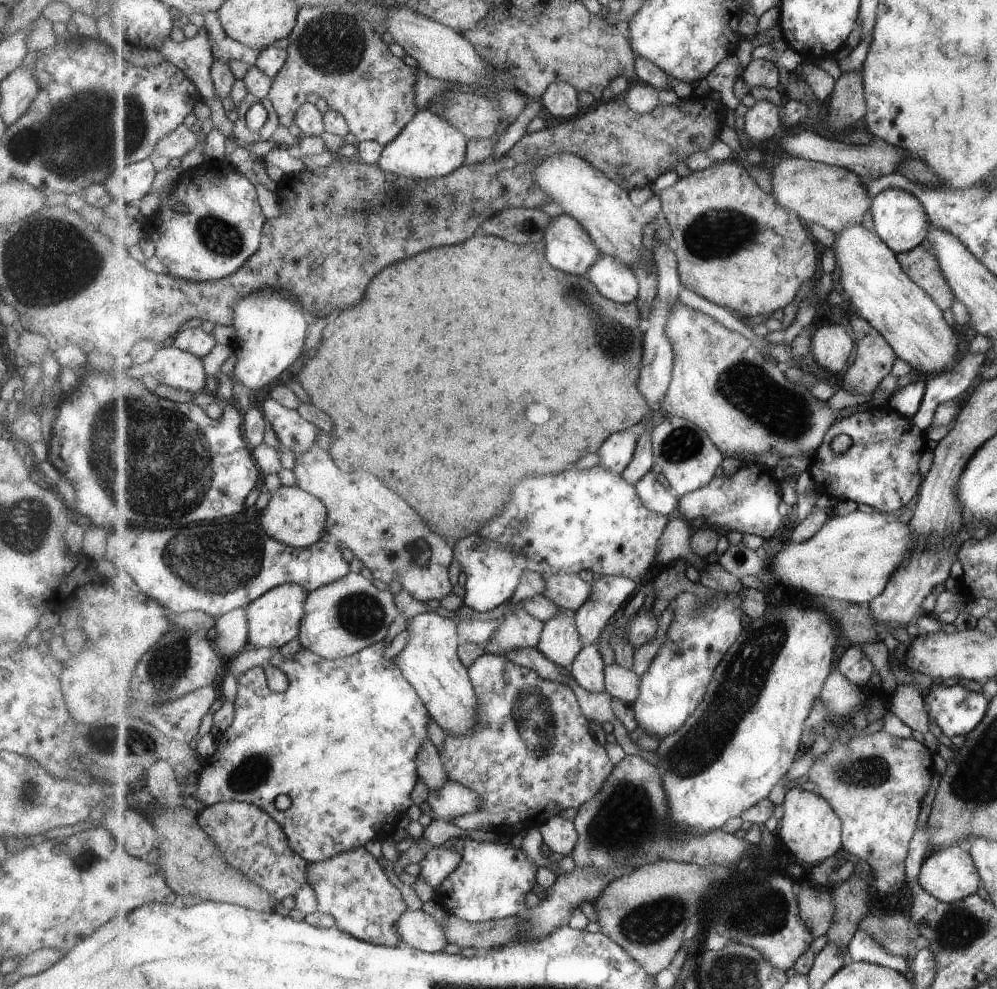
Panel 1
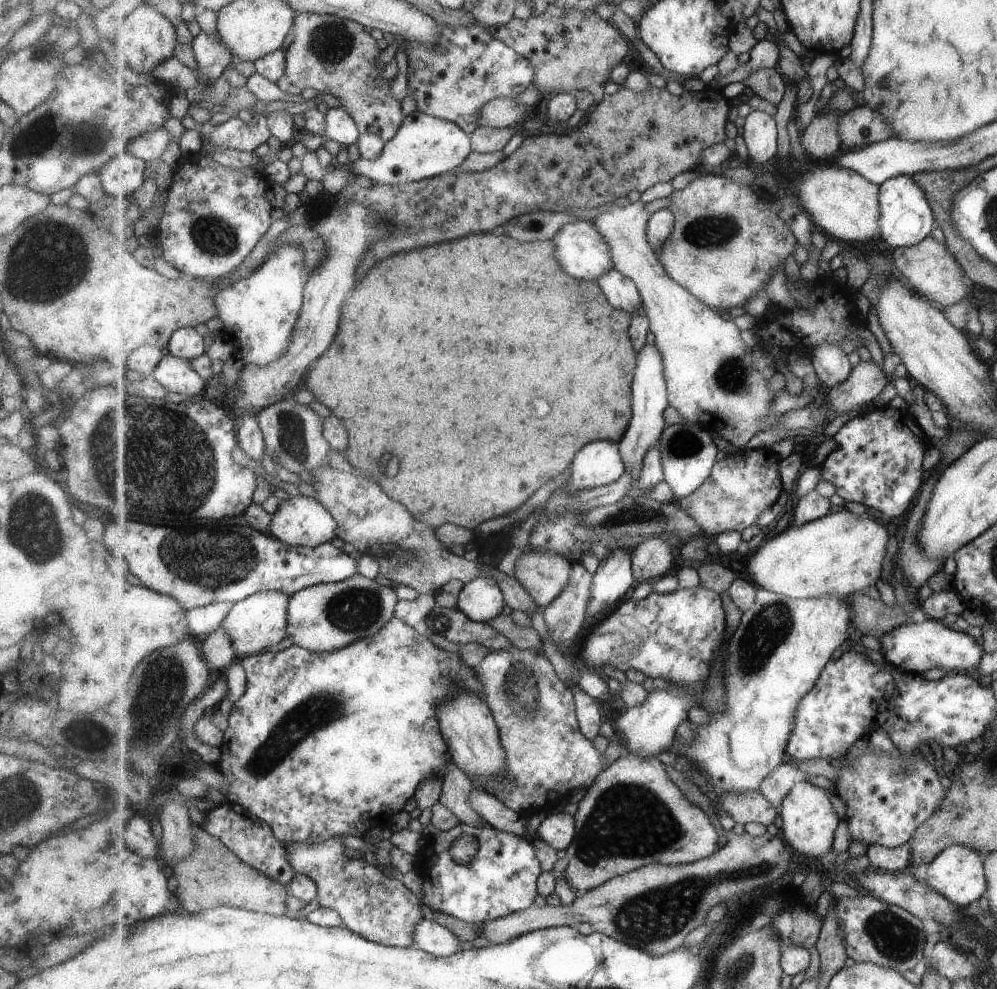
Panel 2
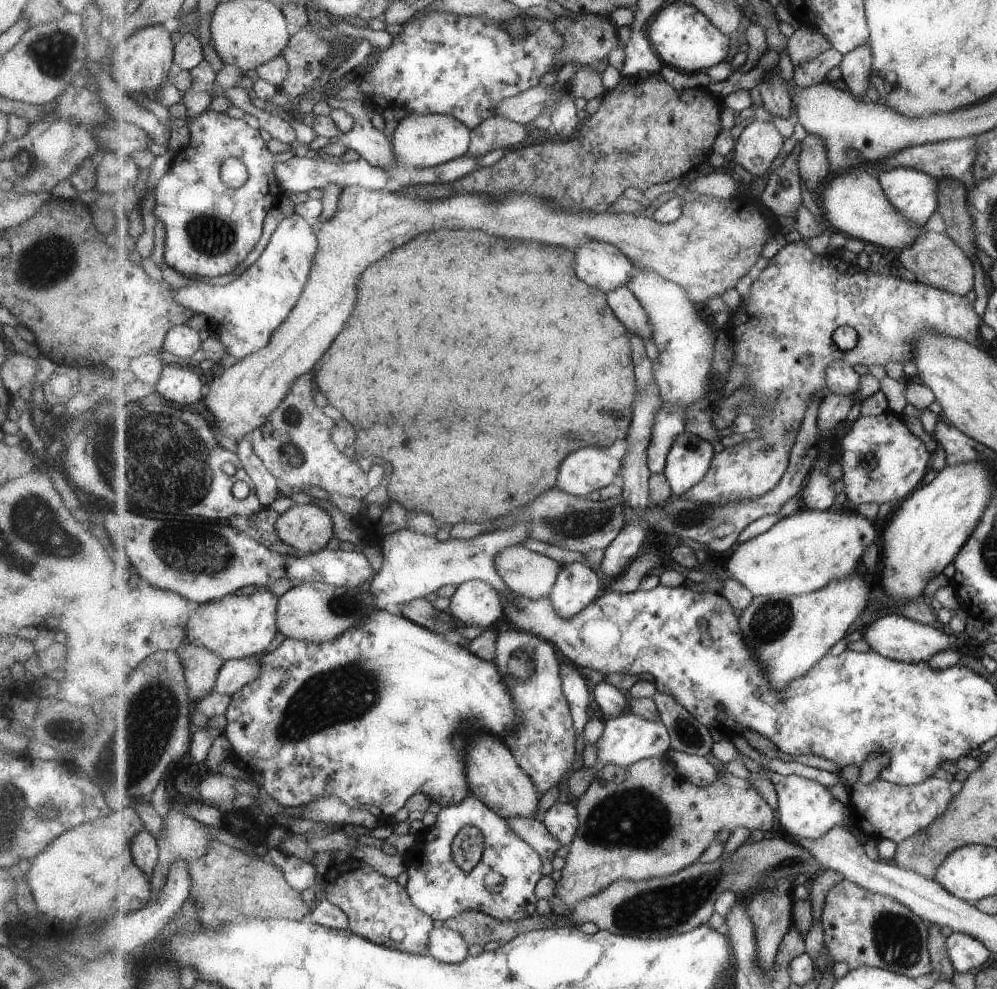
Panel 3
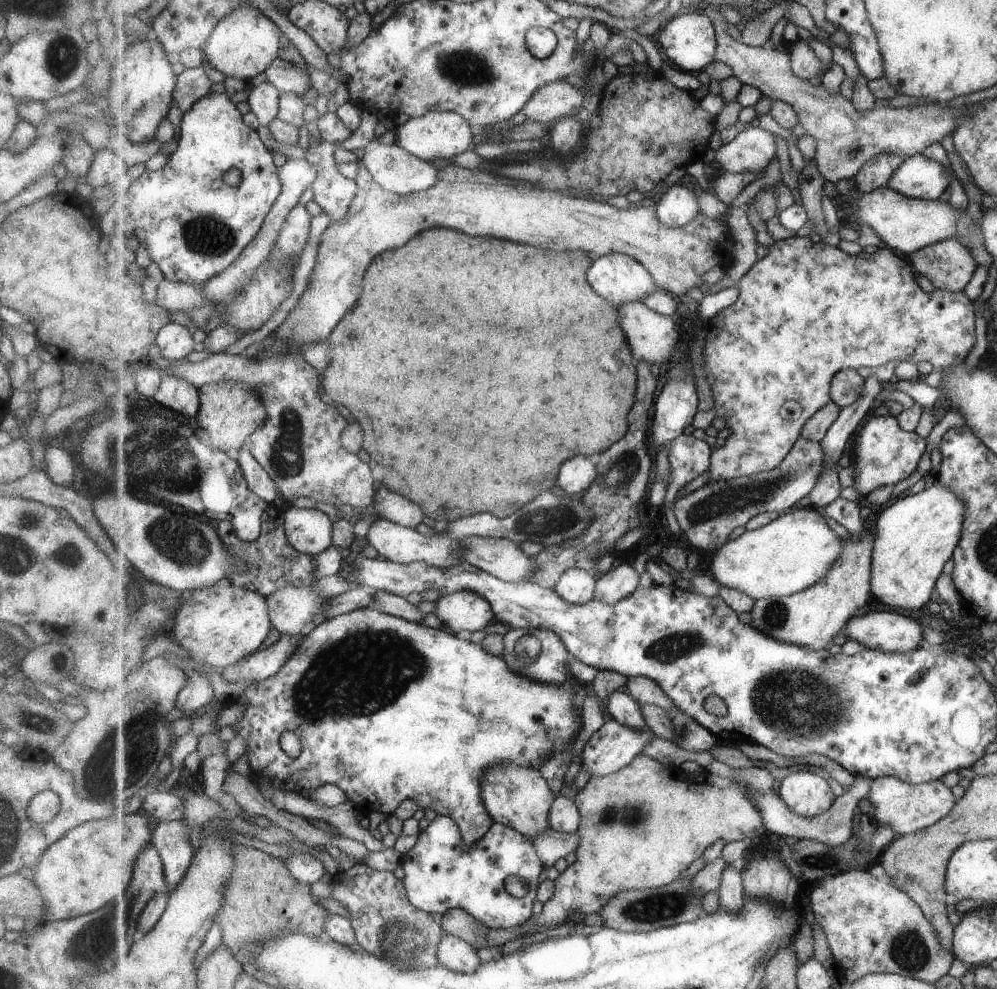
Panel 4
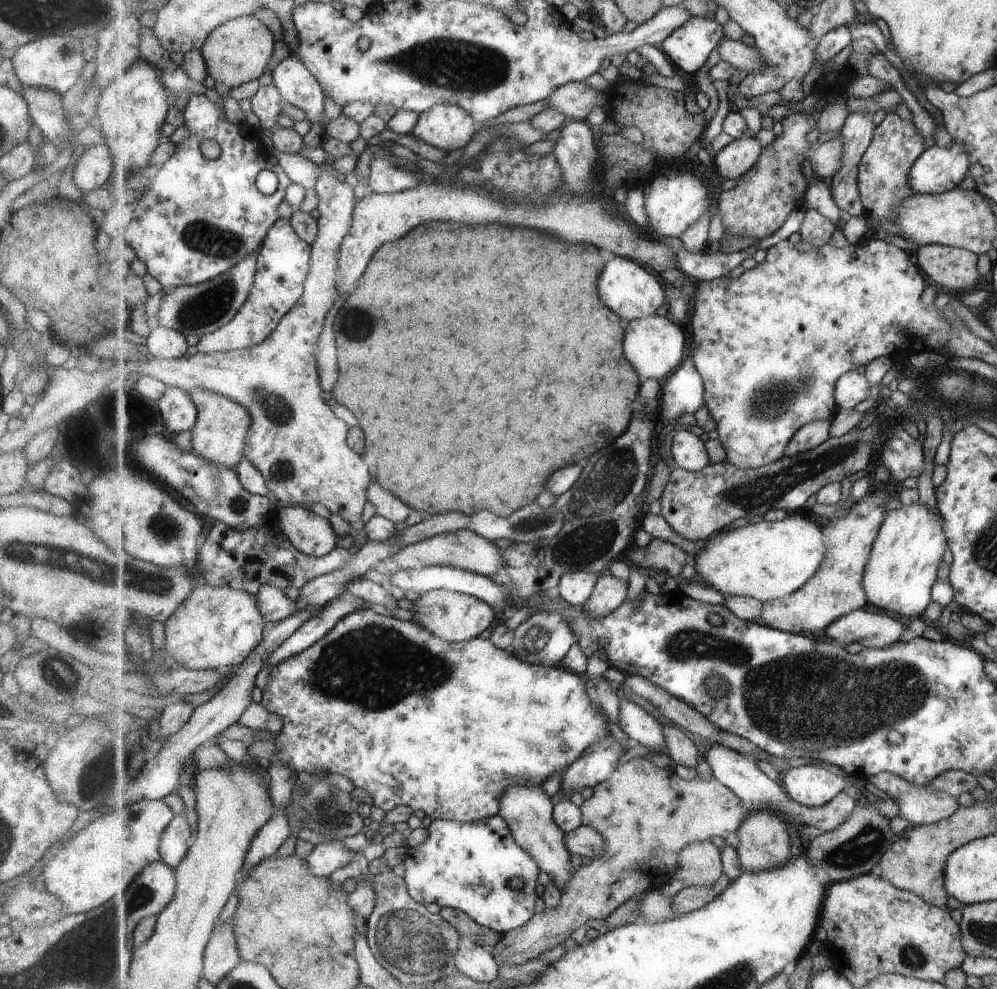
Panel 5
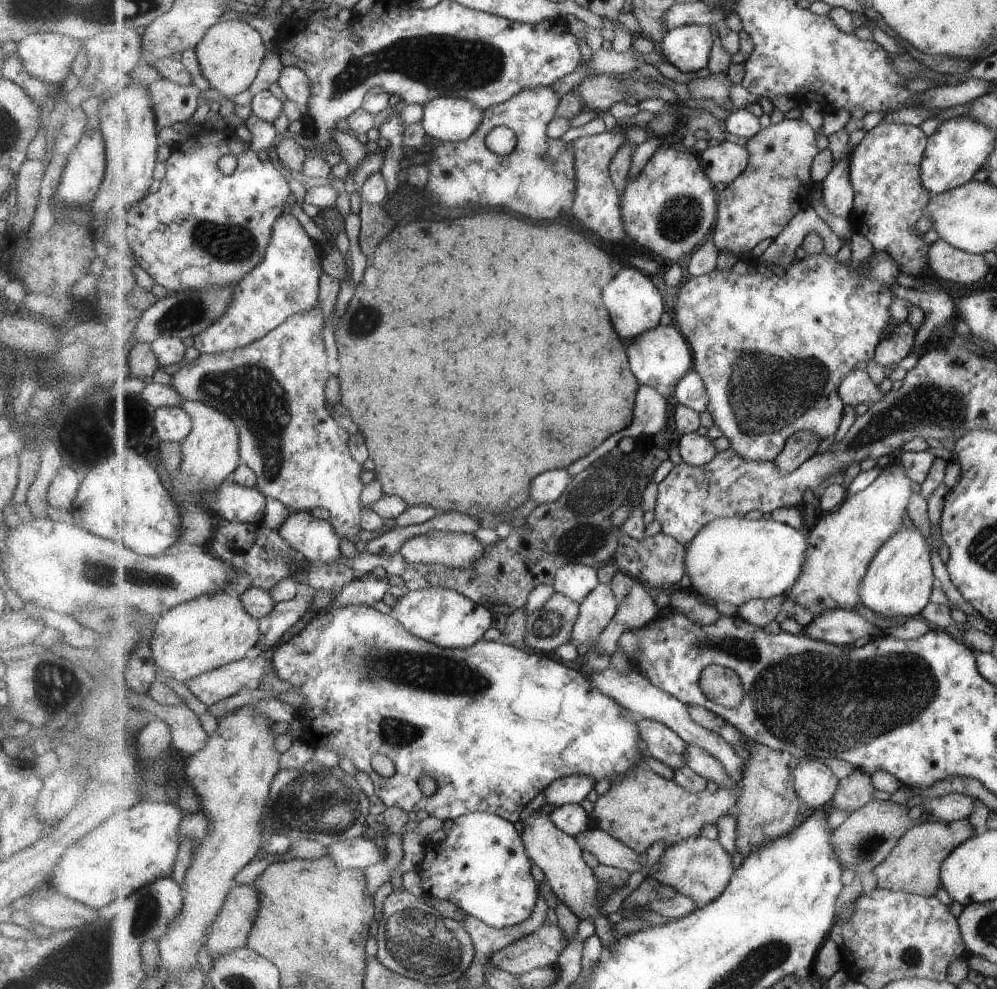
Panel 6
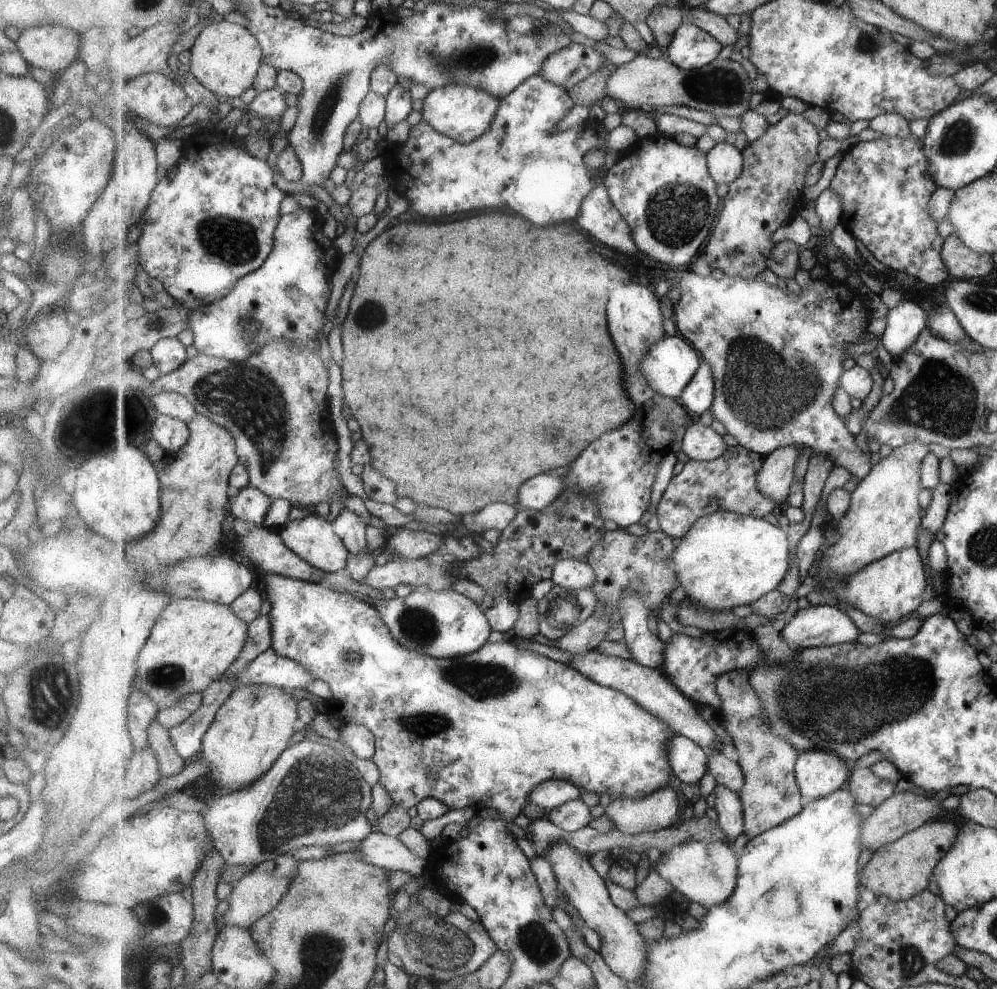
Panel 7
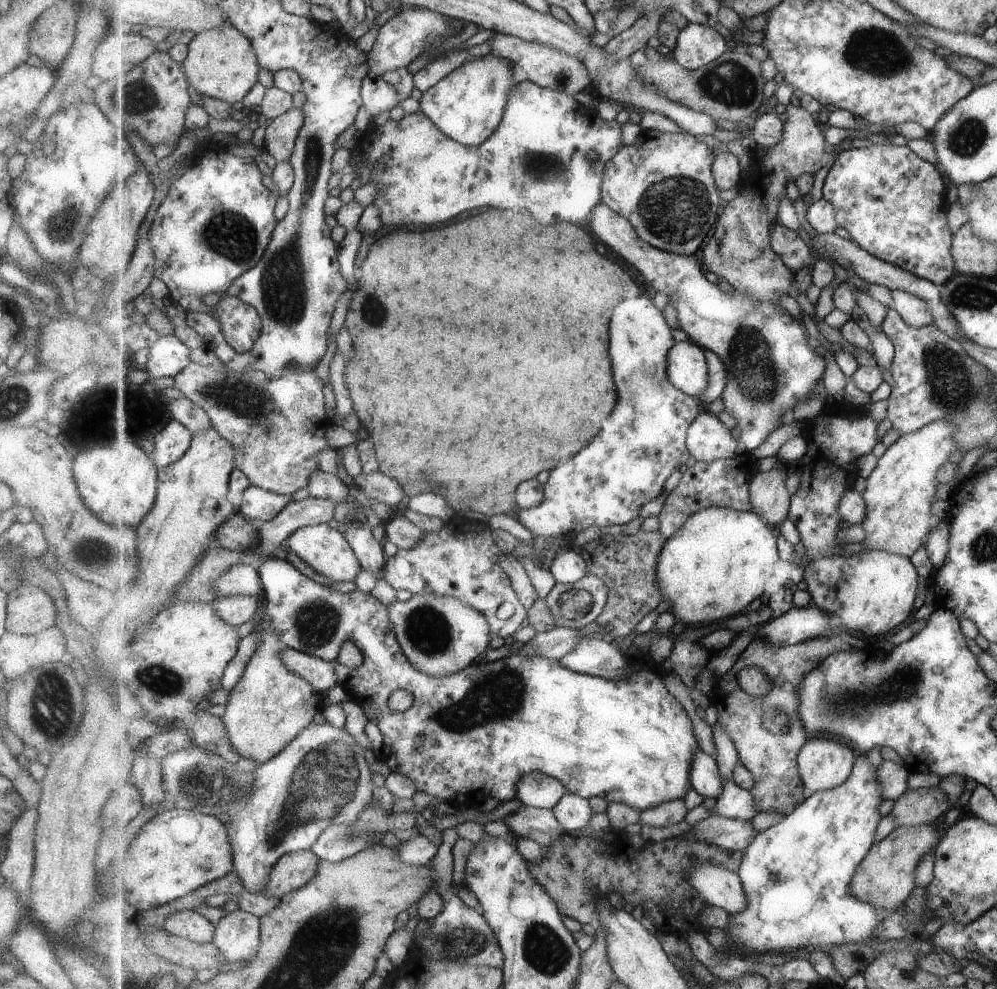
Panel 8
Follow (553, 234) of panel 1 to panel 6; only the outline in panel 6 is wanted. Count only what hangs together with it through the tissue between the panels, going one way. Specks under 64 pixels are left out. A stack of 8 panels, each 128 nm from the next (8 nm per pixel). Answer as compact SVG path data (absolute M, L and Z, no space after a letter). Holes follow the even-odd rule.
M627 263L623 265L625 267L619 270L619 274L605 286L605 306L609 306L609 312L613 314L613 324L617 326L619 334L627 344L636 341L641 334L661 324L661 316L667 311L667 299L661 296L659 288L644 271L633 268Z

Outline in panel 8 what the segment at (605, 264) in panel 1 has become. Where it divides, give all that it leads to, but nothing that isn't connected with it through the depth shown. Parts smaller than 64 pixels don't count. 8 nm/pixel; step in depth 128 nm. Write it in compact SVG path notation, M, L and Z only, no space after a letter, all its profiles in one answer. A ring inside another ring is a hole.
M690 340L677 342L668 353L668 378L687 395L700 398L708 388L709 371L706 350Z

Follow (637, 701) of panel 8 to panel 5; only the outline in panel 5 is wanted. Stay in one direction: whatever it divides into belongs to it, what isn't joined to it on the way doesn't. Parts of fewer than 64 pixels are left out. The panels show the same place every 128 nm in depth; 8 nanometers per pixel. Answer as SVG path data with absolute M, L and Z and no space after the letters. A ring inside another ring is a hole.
M370 606L348 614L311 648L277 664L272 668L270 678L268 687L262 692L261 702L270 712L278 713L284 723L273 740L279 750L268 763L279 760L285 764L291 762L297 773L307 772L312 776L343 774L349 780L353 780L357 788L366 790L372 797L373 805L385 813L397 806L410 806L415 812L422 810L432 821L449 819L459 822L481 822L495 817L501 812L501 798L505 796L505 790L513 786L542 786L545 780L553 775L563 776L569 770L569 766L580 761L593 745L601 742L601 738L611 736L605 712L599 706L596 707L587 694L589 681L584 674L572 670L567 672L560 667L525 662L524 659L517 658L517 654L513 654L511 650L495 646L490 638L477 637L461 644L441 640L417 622L399 620L384 612L378 613Z

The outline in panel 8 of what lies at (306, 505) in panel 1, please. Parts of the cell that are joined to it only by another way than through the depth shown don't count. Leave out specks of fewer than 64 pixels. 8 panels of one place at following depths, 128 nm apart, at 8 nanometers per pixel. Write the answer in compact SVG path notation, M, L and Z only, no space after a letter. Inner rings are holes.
M329 524L310 525L297 530L285 541L289 549L313 568L317 573L330 578L334 582L354 581L361 572L362 565L356 552L345 539L339 528L331 528Z

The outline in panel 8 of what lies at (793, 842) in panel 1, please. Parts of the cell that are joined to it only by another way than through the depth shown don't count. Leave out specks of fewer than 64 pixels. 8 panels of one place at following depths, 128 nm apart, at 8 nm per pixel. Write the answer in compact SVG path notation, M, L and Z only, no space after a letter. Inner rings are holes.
M809 739L798 757L800 776L808 794L842 786L851 777L857 760L857 752L838 739Z

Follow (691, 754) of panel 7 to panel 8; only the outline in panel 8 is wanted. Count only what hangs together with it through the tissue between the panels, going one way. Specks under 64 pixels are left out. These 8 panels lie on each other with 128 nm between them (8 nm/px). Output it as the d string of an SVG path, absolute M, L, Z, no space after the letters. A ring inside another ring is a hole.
M698 750L692 761L692 788L705 799L713 797L715 800L721 795L723 780L716 758Z

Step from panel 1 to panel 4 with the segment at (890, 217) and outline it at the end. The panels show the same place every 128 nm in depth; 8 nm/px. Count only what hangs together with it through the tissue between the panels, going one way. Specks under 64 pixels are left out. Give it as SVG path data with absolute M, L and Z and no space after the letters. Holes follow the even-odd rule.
M923 154L909 157L901 168L893 174L889 189L893 189L909 198L919 200L939 200L947 188L951 178L956 174L952 168L944 167L939 162L931 160Z

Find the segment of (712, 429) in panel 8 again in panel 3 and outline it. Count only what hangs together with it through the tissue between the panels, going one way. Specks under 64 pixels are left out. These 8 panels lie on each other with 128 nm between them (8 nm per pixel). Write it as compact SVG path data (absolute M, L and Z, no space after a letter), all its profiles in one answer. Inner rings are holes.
M688 431L677 436L664 470L675 498L681 498L705 478L716 454L713 445Z

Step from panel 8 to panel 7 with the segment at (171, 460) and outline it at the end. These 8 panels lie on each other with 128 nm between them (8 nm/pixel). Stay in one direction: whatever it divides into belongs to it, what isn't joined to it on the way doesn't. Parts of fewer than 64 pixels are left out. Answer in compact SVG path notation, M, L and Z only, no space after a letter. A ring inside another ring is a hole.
M160 414L155 420L153 439L165 450L168 457L179 453L187 445L190 429L187 422Z

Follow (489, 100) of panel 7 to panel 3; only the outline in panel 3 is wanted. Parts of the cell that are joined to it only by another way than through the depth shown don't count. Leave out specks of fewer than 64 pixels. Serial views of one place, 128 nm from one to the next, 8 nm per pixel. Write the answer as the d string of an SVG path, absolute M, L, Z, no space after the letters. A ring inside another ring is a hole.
M412 114L399 121L392 136L393 148L401 160L401 175L409 176L411 168L433 168L463 157L469 152L471 129L455 116L445 114Z

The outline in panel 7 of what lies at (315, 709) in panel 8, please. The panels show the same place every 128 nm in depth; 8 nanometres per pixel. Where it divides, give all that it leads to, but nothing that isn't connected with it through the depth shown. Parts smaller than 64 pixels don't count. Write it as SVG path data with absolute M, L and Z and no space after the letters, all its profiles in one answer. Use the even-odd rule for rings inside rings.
M255 686L245 689L235 689L230 698L217 712L215 721L211 724L205 737L202 739L202 752L208 761L207 772L210 782L219 791L217 794L239 793L248 790L254 783L268 774L279 758L287 750L289 740L293 738L295 729L300 725L297 719L297 703L286 689L273 686Z

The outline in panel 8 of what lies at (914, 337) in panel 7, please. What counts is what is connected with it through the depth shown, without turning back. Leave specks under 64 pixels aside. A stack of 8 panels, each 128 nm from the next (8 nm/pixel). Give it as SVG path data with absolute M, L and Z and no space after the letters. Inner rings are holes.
M898 289L892 290L894 299L893 309L899 312L899 315L913 327L923 327L933 325L934 317L928 310L928 305L909 292Z

